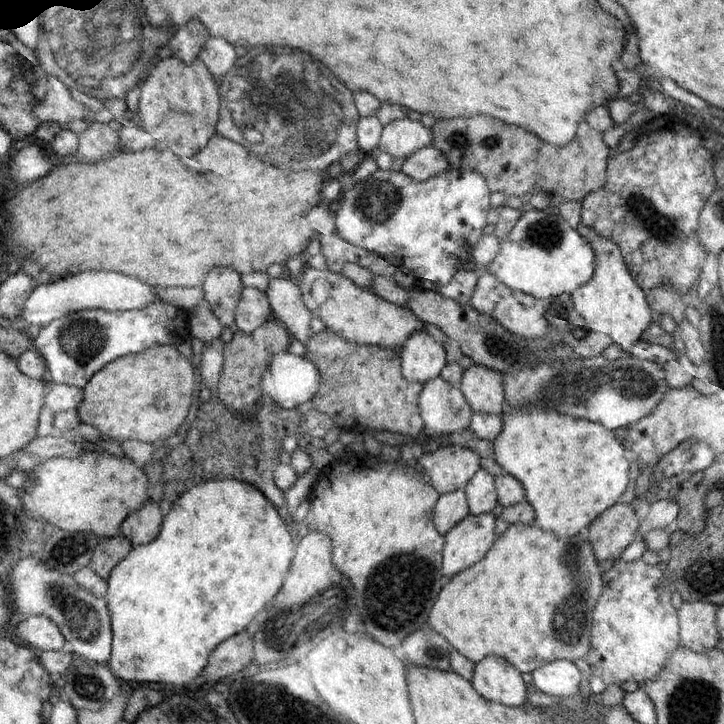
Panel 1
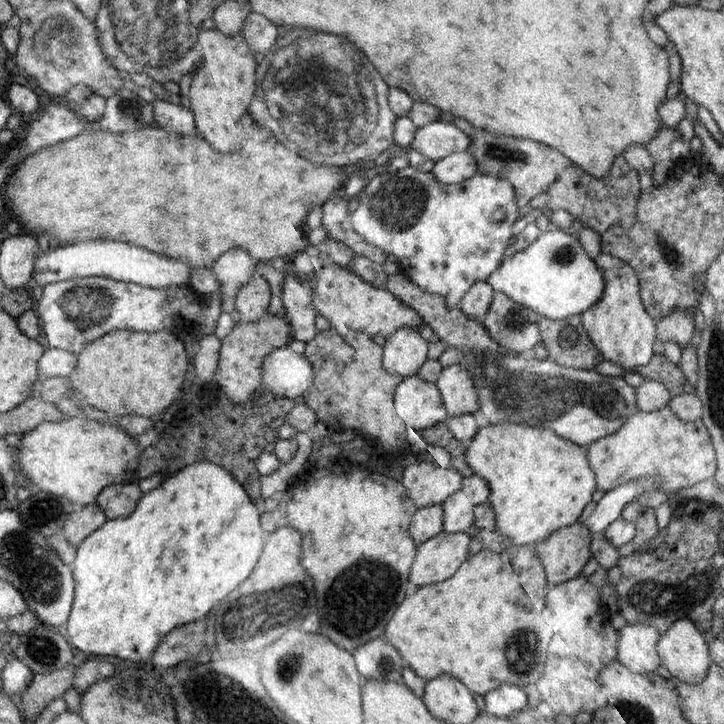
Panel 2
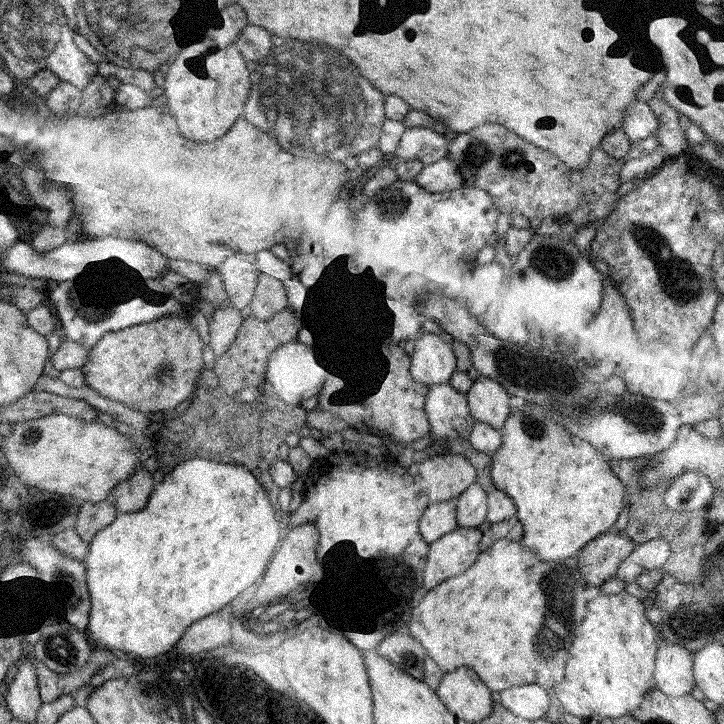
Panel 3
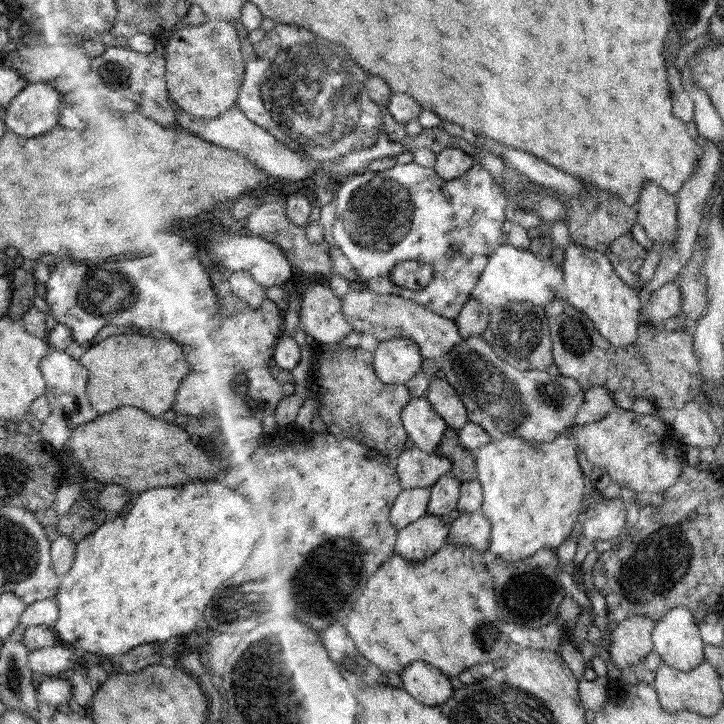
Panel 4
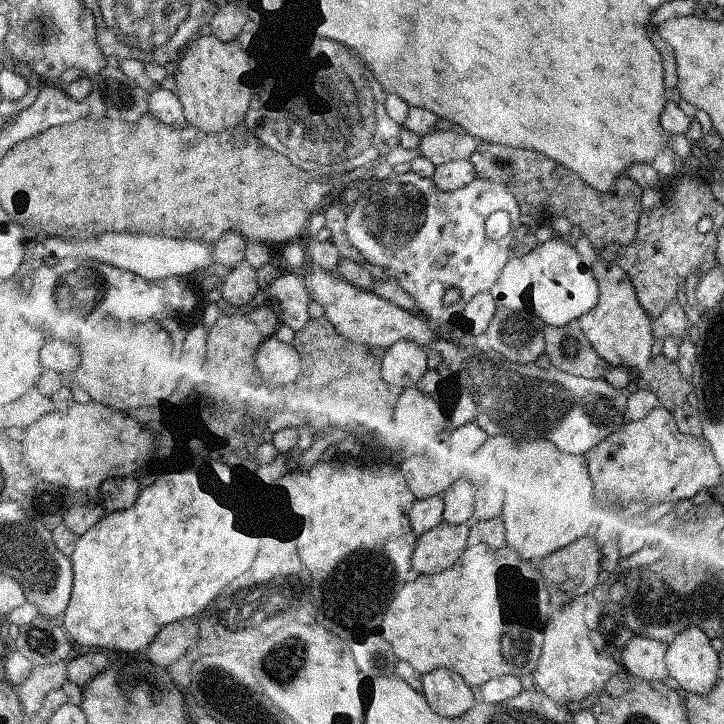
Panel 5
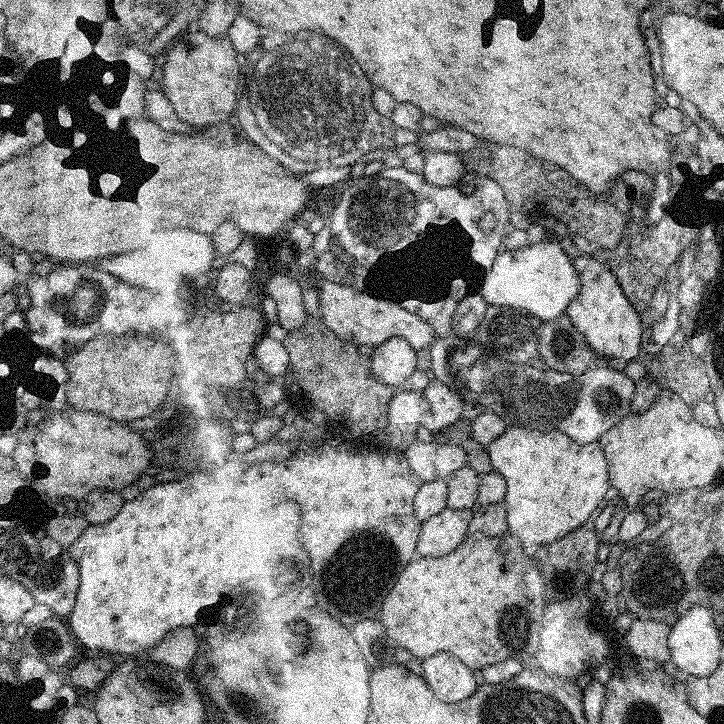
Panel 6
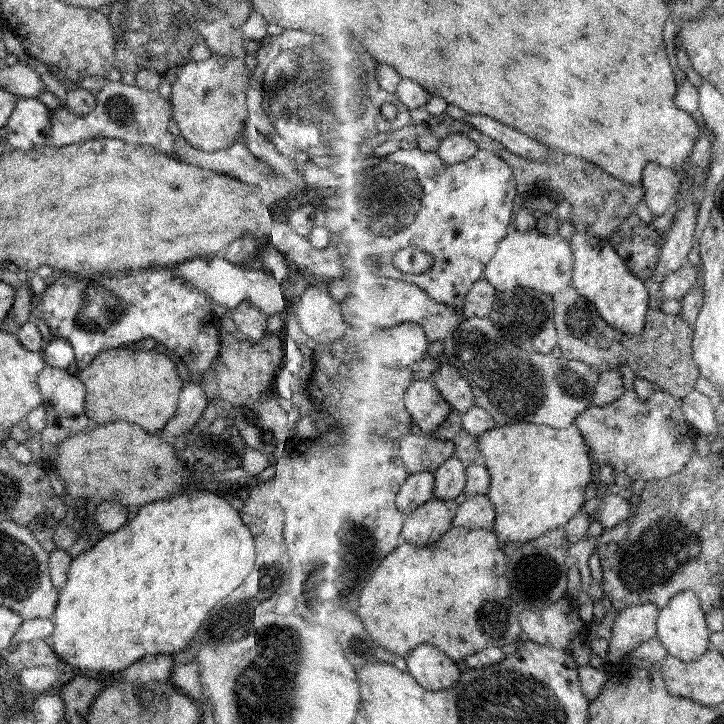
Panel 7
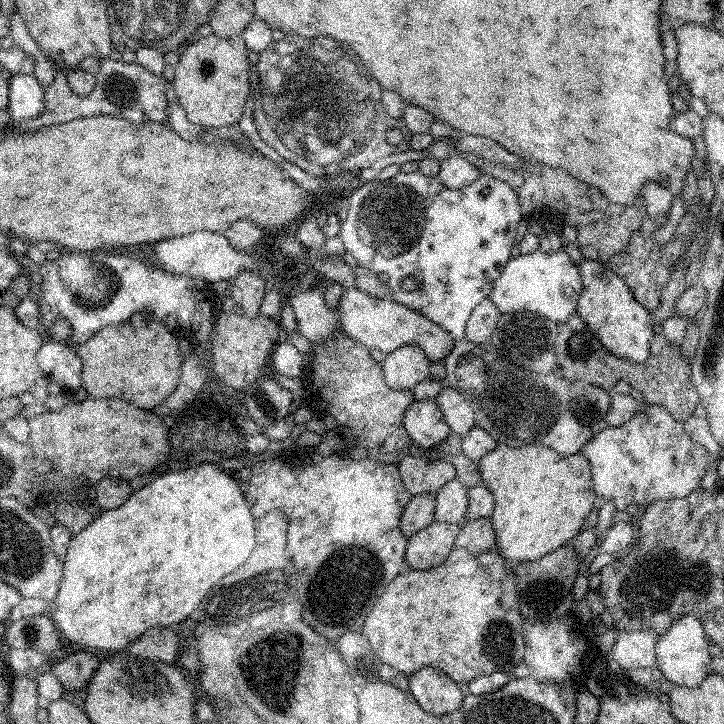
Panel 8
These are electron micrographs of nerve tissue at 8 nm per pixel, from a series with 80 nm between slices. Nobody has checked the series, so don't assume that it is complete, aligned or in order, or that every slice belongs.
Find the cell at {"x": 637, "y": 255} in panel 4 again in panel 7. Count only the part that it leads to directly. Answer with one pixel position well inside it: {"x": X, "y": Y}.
{"x": 639, "y": 244}

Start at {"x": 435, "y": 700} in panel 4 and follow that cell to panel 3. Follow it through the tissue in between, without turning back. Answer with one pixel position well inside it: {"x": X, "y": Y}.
{"x": 466, "y": 695}

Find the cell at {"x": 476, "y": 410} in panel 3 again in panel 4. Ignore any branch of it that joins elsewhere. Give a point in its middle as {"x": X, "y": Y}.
{"x": 450, "y": 406}

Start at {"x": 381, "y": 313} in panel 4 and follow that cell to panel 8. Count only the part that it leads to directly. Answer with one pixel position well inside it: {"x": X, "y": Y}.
{"x": 381, "y": 324}

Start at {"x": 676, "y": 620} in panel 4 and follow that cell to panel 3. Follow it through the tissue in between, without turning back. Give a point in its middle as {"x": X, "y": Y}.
{"x": 719, "y": 677}

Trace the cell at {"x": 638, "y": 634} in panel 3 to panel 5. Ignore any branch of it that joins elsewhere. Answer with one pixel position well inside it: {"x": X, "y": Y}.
{"x": 577, "y": 660}

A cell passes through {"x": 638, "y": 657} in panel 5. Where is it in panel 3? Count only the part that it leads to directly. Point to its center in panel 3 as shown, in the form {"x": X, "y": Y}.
{"x": 674, "y": 677}

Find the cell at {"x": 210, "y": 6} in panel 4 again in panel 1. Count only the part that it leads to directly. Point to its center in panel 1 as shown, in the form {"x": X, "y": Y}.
{"x": 186, "y": 43}

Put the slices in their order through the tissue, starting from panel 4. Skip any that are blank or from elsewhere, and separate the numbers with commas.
4, 7, 8, 6, 5, 2, 1, 3

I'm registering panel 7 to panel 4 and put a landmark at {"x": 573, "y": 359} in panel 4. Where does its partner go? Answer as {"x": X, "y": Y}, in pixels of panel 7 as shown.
{"x": 576, "y": 344}

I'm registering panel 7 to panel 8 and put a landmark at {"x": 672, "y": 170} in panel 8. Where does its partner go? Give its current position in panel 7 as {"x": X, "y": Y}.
{"x": 672, "y": 146}

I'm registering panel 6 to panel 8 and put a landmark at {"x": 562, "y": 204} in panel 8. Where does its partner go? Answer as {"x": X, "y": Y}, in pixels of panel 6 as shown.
{"x": 547, "y": 199}

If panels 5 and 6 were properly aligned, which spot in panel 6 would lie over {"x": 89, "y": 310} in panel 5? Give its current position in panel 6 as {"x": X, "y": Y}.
{"x": 86, "y": 323}

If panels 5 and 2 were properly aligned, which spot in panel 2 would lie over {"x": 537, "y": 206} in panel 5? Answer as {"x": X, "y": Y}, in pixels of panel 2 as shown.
{"x": 537, "y": 198}

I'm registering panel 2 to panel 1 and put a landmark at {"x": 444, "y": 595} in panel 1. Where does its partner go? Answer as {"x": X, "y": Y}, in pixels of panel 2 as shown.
{"x": 408, "y": 607}

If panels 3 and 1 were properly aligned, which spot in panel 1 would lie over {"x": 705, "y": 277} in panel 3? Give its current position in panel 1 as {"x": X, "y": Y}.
{"x": 700, "y": 231}

